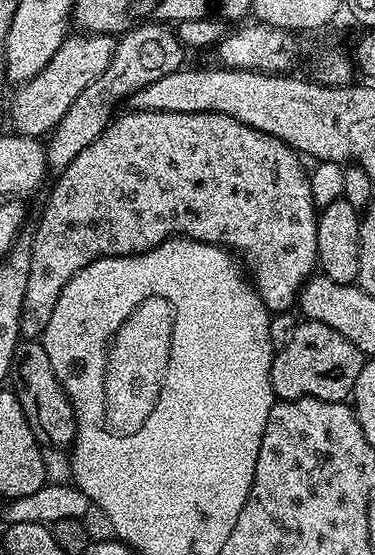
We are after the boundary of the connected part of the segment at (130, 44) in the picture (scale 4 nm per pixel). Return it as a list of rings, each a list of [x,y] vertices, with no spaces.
[[[148,23],[137,24],[117,40],[110,67],[106,67],[100,78],[90,83],[90,87],[86,87],[86,91],[82,91],[82,95],[78,95],[78,99],[70,103],[70,111],[62,115],[62,119],[47,138],[46,165],[51,172],[53,169],[53,174],[59,175],[66,167],[70,167],[72,160],[86,147],[90,147],[90,143],[94,143],[94,139],[98,139],[108,128],[113,116],[111,101],[120,101],[123,97],[124,100],[131,98],[142,87],[158,83],[158,79],[178,71],[185,64],[186,49],[167,24],[144,24]]]

